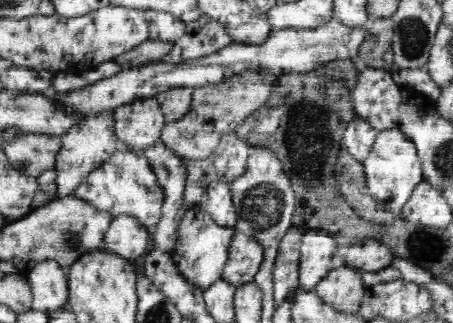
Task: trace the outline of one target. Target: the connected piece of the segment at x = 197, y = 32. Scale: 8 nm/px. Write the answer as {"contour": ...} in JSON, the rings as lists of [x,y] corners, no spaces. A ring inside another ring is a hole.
{"contour":[[[202,16],[197,21],[185,23],[184,36],[173,43],[164,56],[138,64],[138,67],[156,63],[184,62],[184,60],[193,59],[196,56],[216,52],[232,42],[234,42],[233,38],[218,20]]]}

